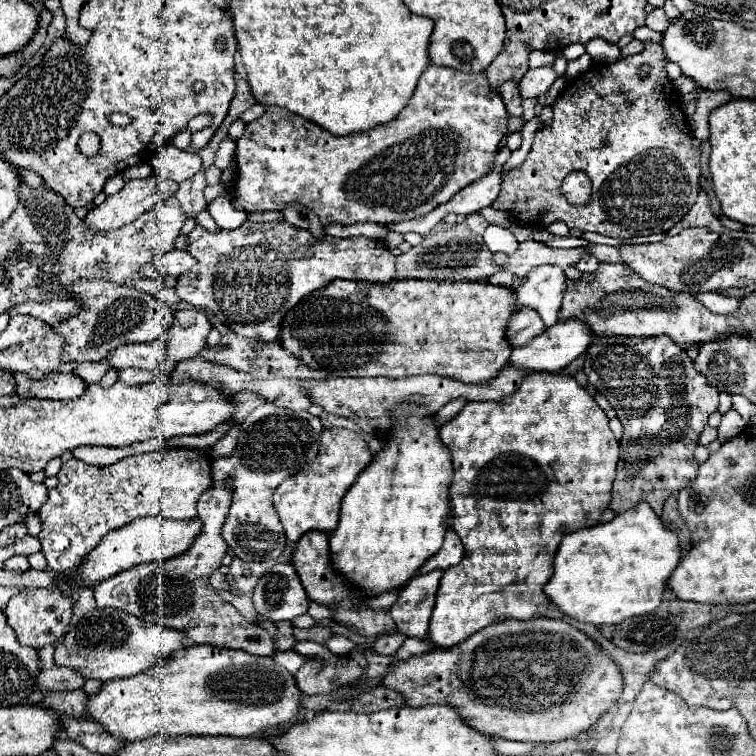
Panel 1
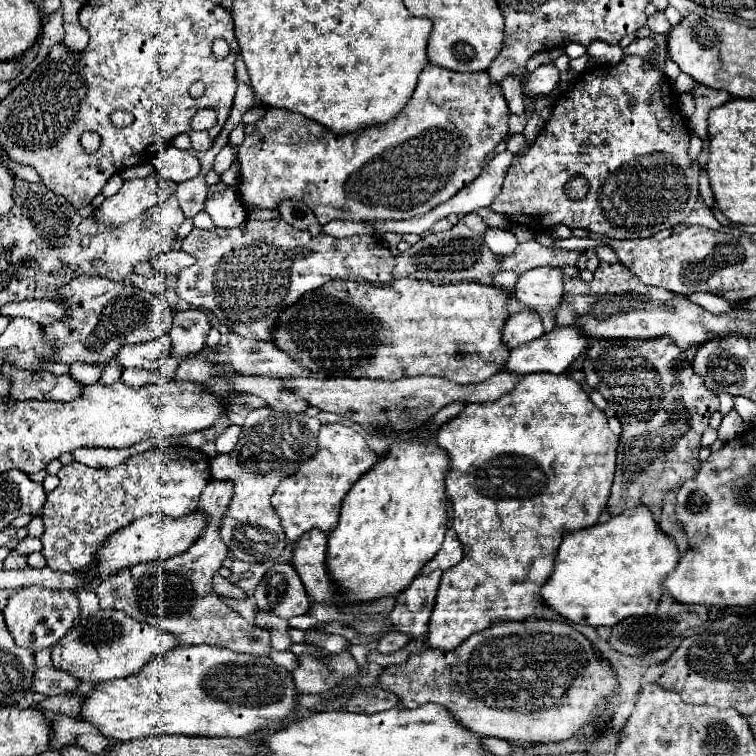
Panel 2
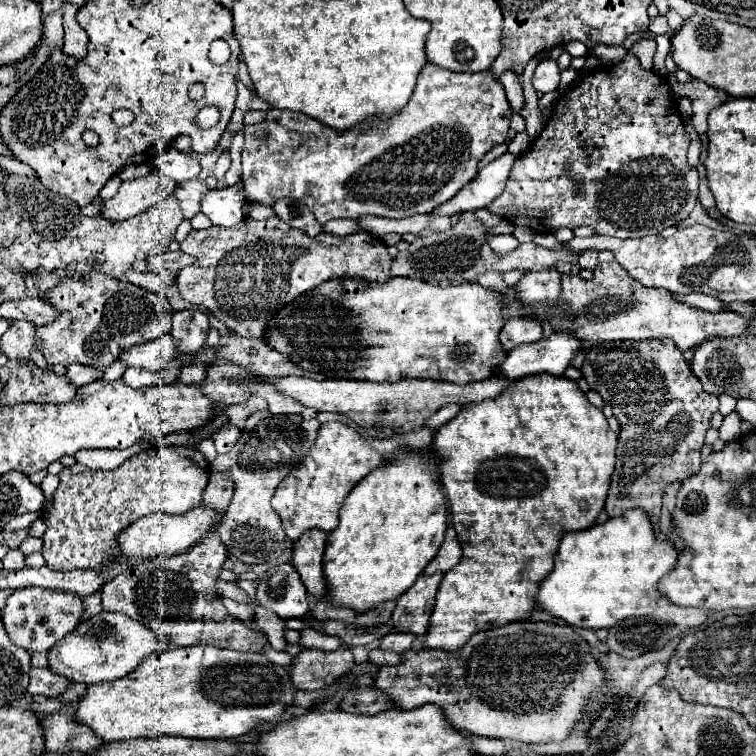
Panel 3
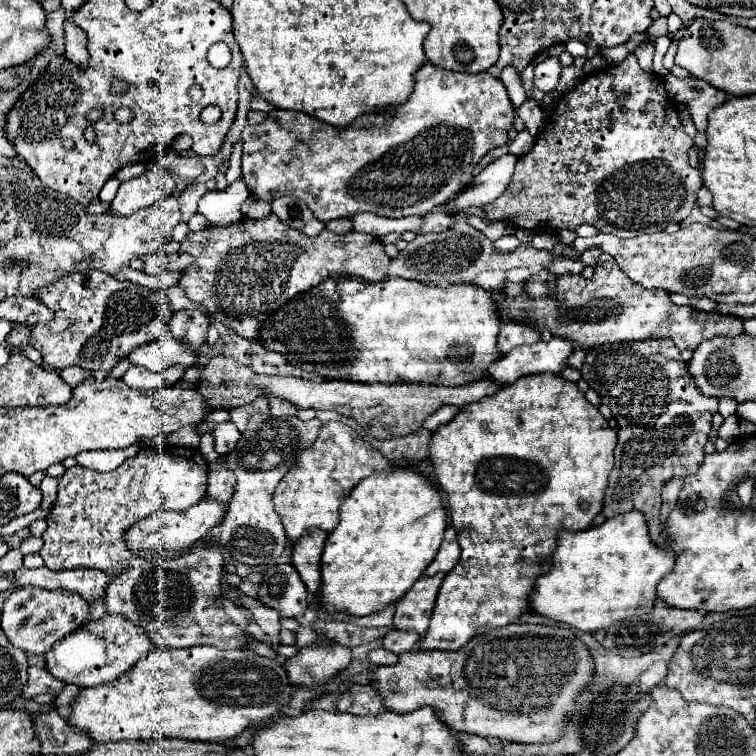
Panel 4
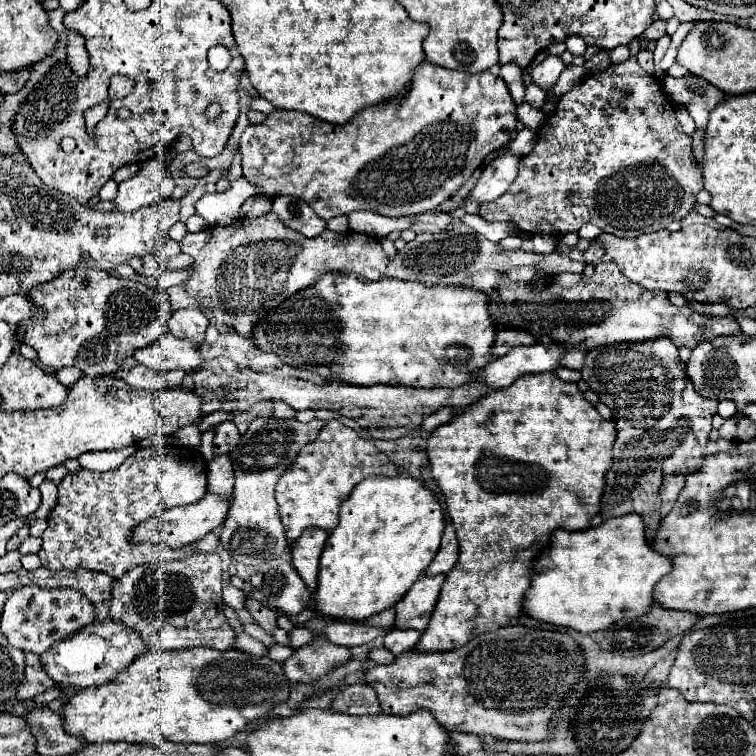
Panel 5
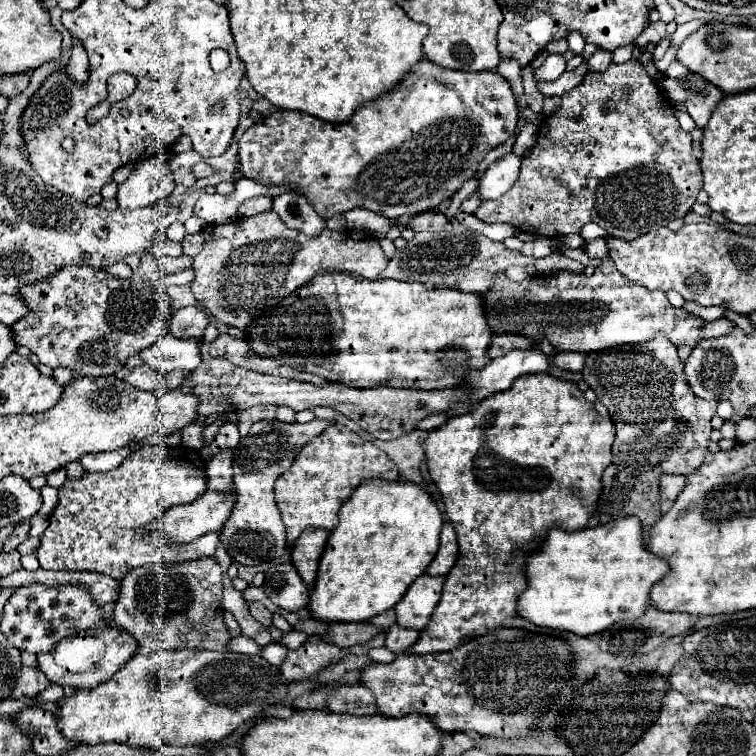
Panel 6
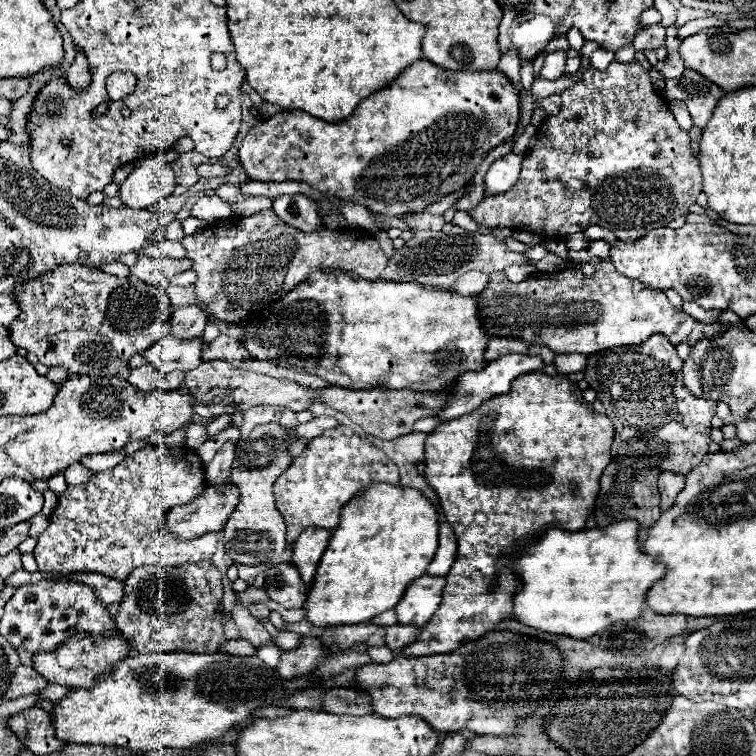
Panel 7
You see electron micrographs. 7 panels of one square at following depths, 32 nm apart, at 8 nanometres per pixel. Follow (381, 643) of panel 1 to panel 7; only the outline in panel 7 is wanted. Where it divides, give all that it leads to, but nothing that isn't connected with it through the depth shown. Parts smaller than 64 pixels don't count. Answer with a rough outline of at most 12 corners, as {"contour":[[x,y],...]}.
{"contour":[[394,624],[386,628],[386,646],[394,652],[416,640],[418,628]]}

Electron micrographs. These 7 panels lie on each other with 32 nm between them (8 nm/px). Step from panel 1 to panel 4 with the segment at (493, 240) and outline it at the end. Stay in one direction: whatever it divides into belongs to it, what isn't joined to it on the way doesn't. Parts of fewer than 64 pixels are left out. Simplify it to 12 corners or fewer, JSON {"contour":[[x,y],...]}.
{"contour":[[504,236],[494,242],[500,252],[510,252],[520,246],[516,236]]}

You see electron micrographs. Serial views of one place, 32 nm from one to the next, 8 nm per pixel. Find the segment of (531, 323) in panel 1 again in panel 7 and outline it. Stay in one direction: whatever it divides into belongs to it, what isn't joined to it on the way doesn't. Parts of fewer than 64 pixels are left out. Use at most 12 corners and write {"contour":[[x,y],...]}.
{"contour":[[494,338],[488,342],[486,362],[508,352],[528,352],[524,340]]}

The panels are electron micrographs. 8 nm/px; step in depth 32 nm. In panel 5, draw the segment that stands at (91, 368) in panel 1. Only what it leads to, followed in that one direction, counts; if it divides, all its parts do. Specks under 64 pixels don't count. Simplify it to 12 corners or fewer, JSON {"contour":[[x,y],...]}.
{"contour":[[76,368],[56,370],[56,378],[64,386],[72,386],[84,374]]}

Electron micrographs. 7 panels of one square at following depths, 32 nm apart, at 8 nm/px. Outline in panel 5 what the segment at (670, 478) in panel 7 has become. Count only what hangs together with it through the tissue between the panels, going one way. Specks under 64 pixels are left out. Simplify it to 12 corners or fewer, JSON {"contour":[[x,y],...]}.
{"contour":[[668,476],[660,486],[662,516],[672,510],[684,476]]}

